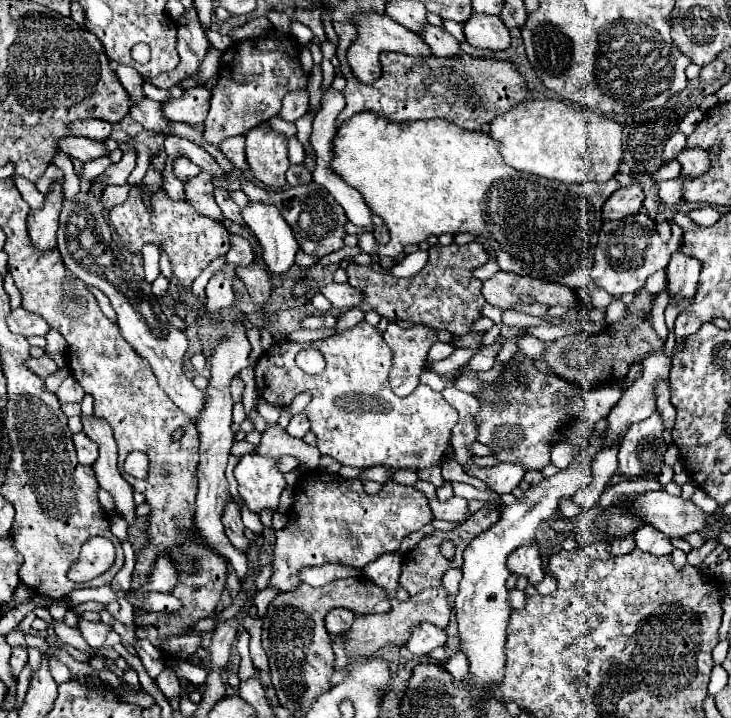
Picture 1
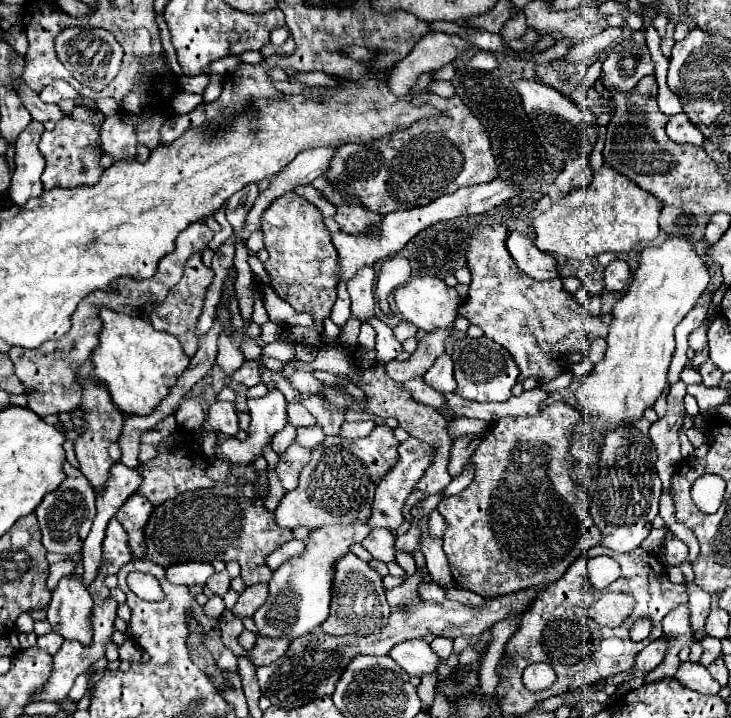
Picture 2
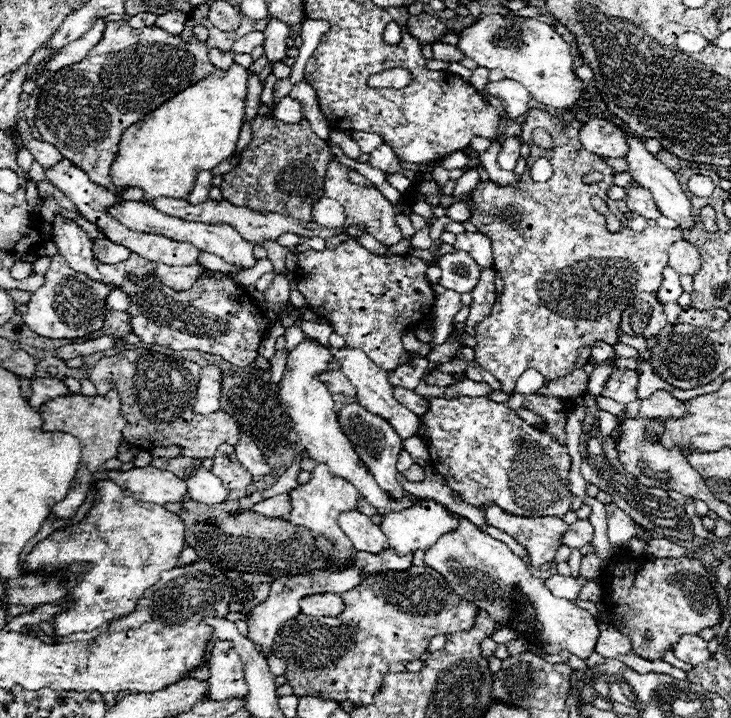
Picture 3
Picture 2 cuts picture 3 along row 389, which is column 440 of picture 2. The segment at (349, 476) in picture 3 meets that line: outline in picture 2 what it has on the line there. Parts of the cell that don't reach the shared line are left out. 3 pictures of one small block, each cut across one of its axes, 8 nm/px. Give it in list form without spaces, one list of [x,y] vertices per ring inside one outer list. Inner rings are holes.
[[[418,276],[394,290],[394,302],[396,302],[396,310],[404,322],[410,322],[424,332],[432,332],[436,328],[454,324],[454,318],[456,318],[458,306],[462,304],[462,298],[458,296],[458,292],[454,288],[446,286],[440,278]]]

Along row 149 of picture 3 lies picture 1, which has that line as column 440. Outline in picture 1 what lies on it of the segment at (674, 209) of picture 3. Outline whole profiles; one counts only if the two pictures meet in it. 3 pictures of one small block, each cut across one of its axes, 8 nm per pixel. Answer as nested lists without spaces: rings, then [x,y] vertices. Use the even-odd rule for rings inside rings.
[[[428,622],[412,626],[410,638],[406,640],[406,648],[416,656],[426,656],[434,648],[444,646],[444,644],[446,644],[446,632],[434,624],[428,624]]]

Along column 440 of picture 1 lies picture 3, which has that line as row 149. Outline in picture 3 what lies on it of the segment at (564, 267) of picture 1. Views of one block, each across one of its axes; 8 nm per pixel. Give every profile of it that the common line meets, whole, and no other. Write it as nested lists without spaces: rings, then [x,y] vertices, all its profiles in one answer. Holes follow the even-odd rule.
[[[234,62],[226,72],[214,70],[204,82],[182,90],[148,118],[128,126],[122,134],[116,162],[110,168],[112,184],[116,188],[138,186],[146,198],[186,198],[198,172],[212,170],[234,154],[244,124],[246,80],[248,70]]]

